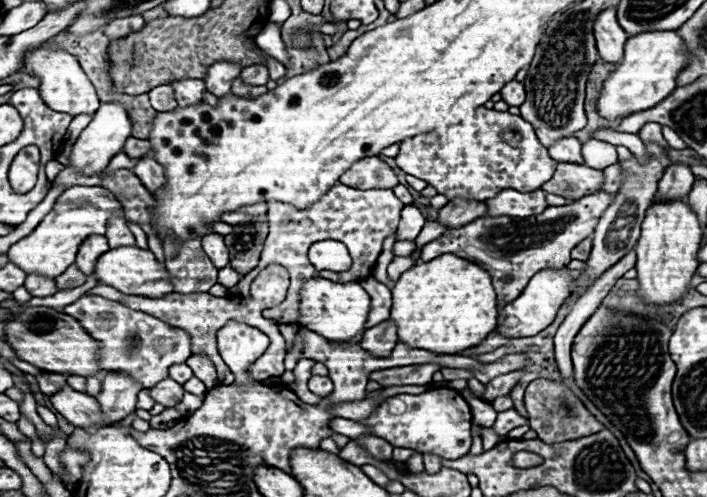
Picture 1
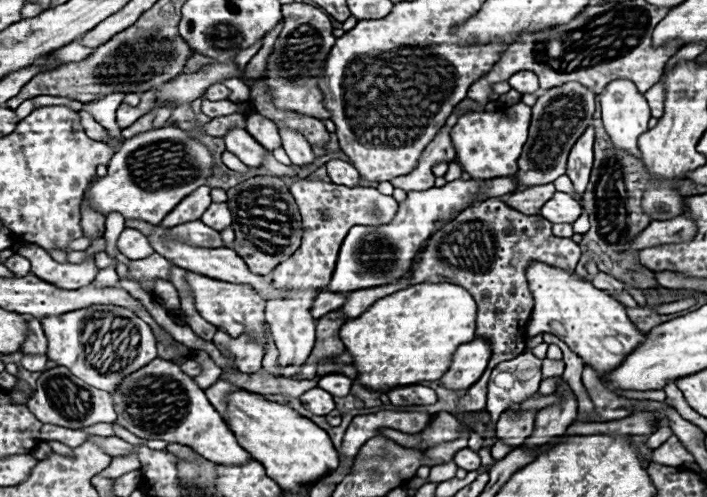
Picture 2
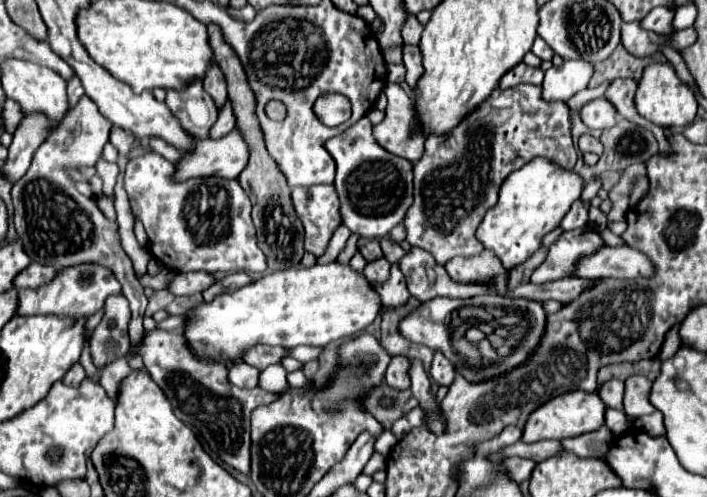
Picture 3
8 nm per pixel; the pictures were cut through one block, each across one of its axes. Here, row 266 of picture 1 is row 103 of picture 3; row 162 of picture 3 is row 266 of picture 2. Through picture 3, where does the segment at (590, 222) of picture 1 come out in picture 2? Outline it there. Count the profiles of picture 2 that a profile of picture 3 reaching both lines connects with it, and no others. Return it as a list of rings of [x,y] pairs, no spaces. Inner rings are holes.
[[[488,198],[476,206],[462,210],[452,222],[434,232],[428,238],[428,244],[422,250],[420,260],[414,266],[410,284],[448,282],[462,286],[472,294],[478,306],[476,336],[486,338],[492,348],[492,358],[488,362],[486,372],[474,386],[468,388],[466,396],[460,398],[460,412],[484,410],[490,370],[498,362],[512,360],[526,352],[526,322],[530,320],[534,308],[534,298],[528,290],[526,280],[528,262],[538,260],[574,272],[580,260],[578,244],[570,238],[556,238],[550,228],[552,224],[540,214],[534,218],[526,218],[524,214],[518,214],[518,210],[510,210],[510,206],[506,206],[502,200]],[[434,274],[444,276],[448,280],[434,280]]]

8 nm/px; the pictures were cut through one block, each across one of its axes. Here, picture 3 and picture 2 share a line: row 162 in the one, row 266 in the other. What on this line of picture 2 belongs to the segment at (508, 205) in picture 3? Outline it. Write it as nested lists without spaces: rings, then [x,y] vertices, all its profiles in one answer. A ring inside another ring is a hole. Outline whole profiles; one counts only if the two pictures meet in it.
[[[530,262],[526,268],[526,278],[530,292],[534,296],[534,310],[528,326],[528,334],[536,336],[540,332],[550,332],[562,338],[584,362],[596,368],[602,376],[614,366],[618,366],[630,350],[642,344],[644,334],[634,328],[626,316],[626,308],[604,290],[594,288],[590,280],[584,280],[578,274],[570,274],[562,268]]]

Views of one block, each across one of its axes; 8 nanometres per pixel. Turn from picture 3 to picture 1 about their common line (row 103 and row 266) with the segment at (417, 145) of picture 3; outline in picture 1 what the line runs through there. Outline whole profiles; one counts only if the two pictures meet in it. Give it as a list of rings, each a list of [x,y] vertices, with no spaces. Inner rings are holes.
[[[394,256],[394,260],[388,264],[388,278],[390,280],[398,280],[400,274],[404,274],[406,270],[410,270],[414,266],[412,256]]]

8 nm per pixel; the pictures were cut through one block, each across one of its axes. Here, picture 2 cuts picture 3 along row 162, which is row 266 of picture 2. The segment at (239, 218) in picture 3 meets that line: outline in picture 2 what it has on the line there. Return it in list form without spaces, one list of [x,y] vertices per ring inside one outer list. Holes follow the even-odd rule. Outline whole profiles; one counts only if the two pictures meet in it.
[[[148,256],[144,260],[130,260],[128,272],[134,280],[138,280],[144,288],[154,292],[156,278],[170,282],[170,262],[160,256]]]

